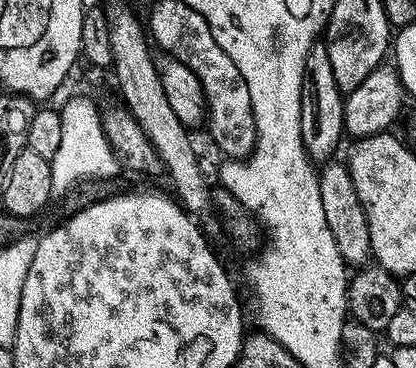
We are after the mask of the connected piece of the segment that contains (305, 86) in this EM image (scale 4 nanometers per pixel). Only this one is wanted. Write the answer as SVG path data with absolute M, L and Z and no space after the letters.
M317 40L306 56L306 68L302 72L302 142L309 159L313 163L323 164L333 157L332 154L346 138L344 129L345 95L334 80L333 65L323 41Z

